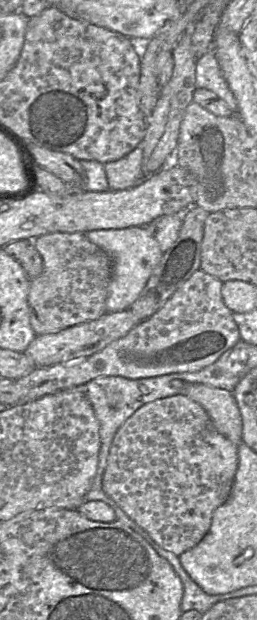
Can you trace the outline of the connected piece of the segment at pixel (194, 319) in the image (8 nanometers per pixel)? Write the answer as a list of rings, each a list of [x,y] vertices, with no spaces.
[[[201,269],[196,271],[161,309],[99,352],[74,363],[38,367],[17,379],[16,382],[24,388],[23,402],[84,385],[97,377],[140,379],[197,372],[213,364],[241,340],[238,326],[232,317],[233,312],[228,309],[221,296],[223,283]]]

